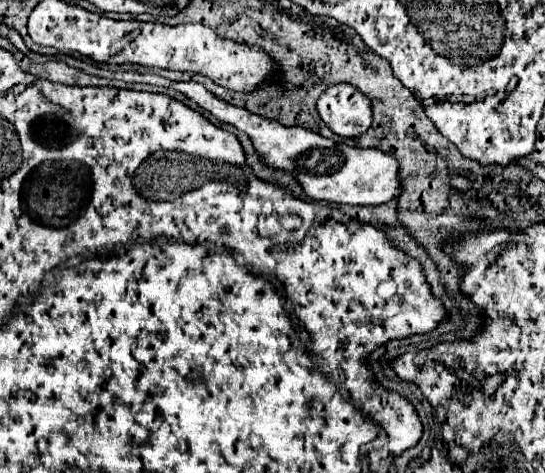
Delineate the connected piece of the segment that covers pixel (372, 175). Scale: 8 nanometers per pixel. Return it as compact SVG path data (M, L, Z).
M129 71L129 81L131 83L151 83L151 85L161 85L161 87L171 87L175 91L181 91L191 101L195 101L199 107L207 109L215 119L239 127L241 131L245 131L251 137L253 147L257 149L257 153L261 155L261 159L267 165L275 169L283 169L287 173L295 173L297 181L303 185L303 191L313 199L339 203L339 205L383 205L391 199L397 199L399 191L403 189L403 185L399 183L397 159L379 149L349 147L347 143L335 143L305 127L285 127L277 121L249 113L247 109L229 105L227 101L215 97L203 85L193 83L193 81L175 83L159 75L151 75L151 73L143 75L143 73L133 73L133 71Z

